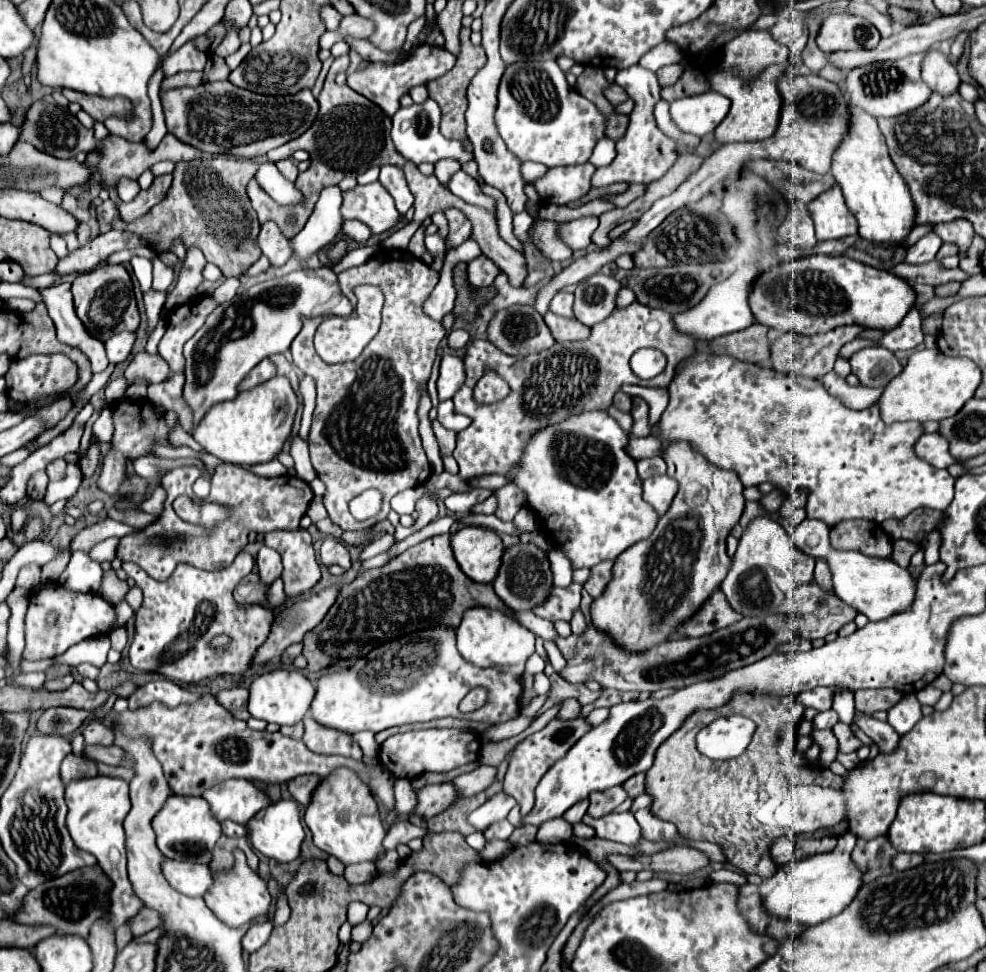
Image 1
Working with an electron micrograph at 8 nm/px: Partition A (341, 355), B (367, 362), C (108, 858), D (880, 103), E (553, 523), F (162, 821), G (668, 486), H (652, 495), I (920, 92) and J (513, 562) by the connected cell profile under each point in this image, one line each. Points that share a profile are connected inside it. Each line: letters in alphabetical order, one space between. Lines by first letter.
A
B
C
D I
E
F
G H
J

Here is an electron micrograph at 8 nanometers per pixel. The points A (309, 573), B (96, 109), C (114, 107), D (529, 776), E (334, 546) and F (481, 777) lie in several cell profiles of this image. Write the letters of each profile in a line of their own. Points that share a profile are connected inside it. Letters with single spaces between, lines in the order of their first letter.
A
B C
D
E
F

